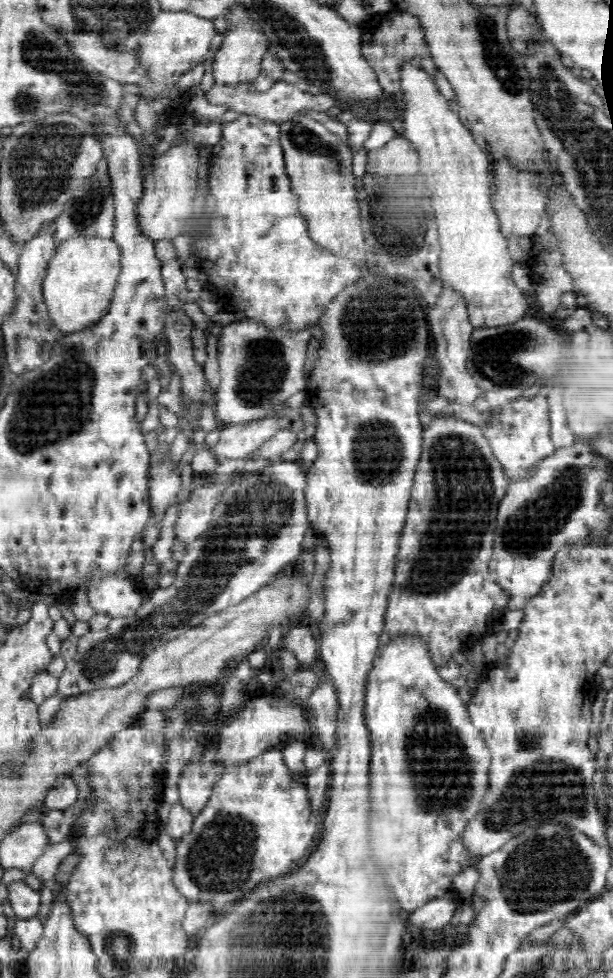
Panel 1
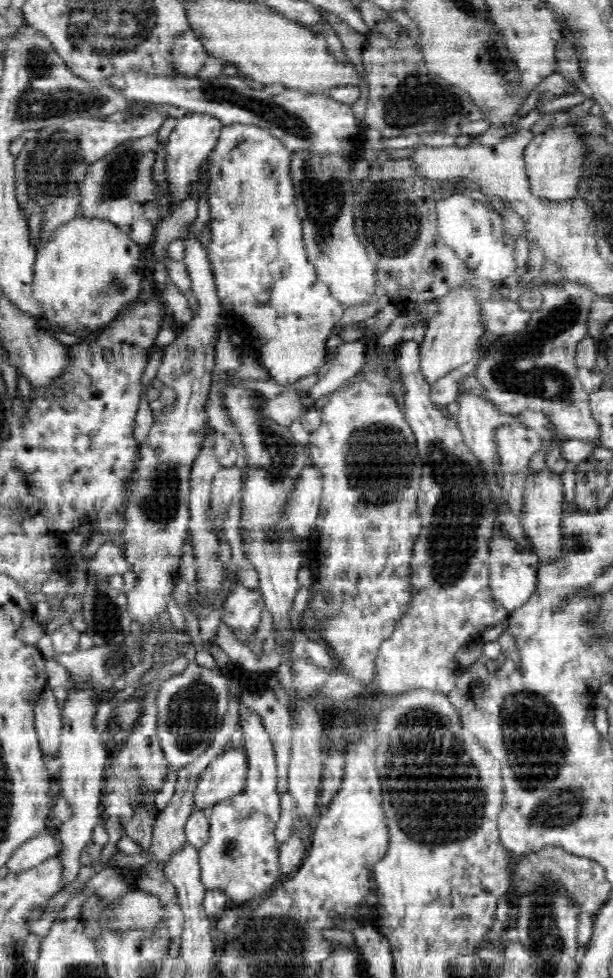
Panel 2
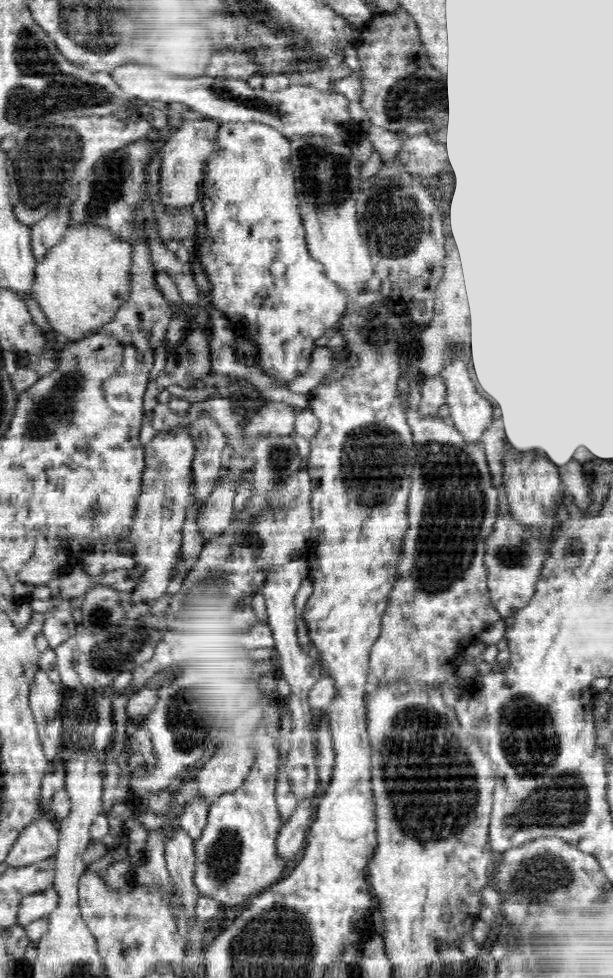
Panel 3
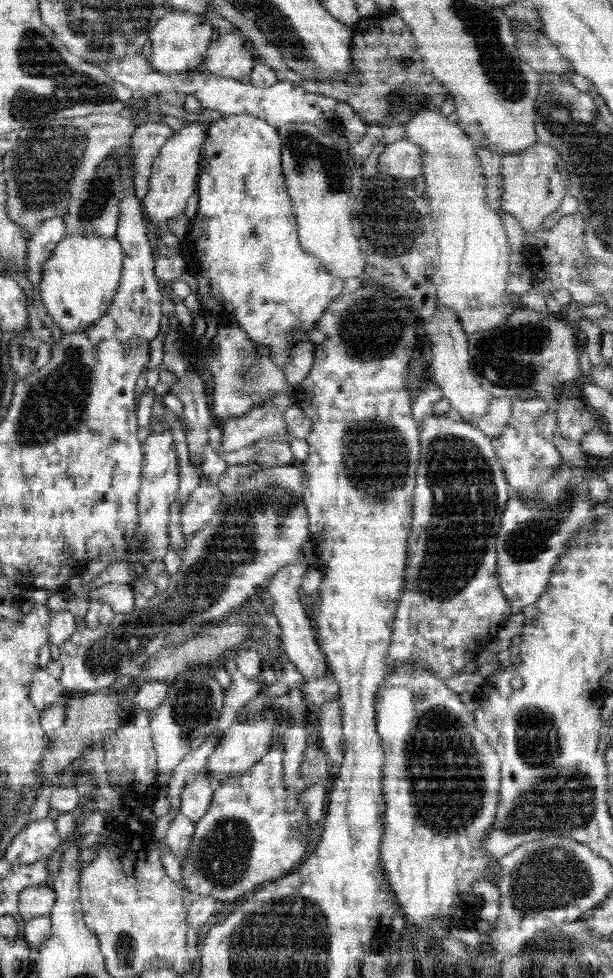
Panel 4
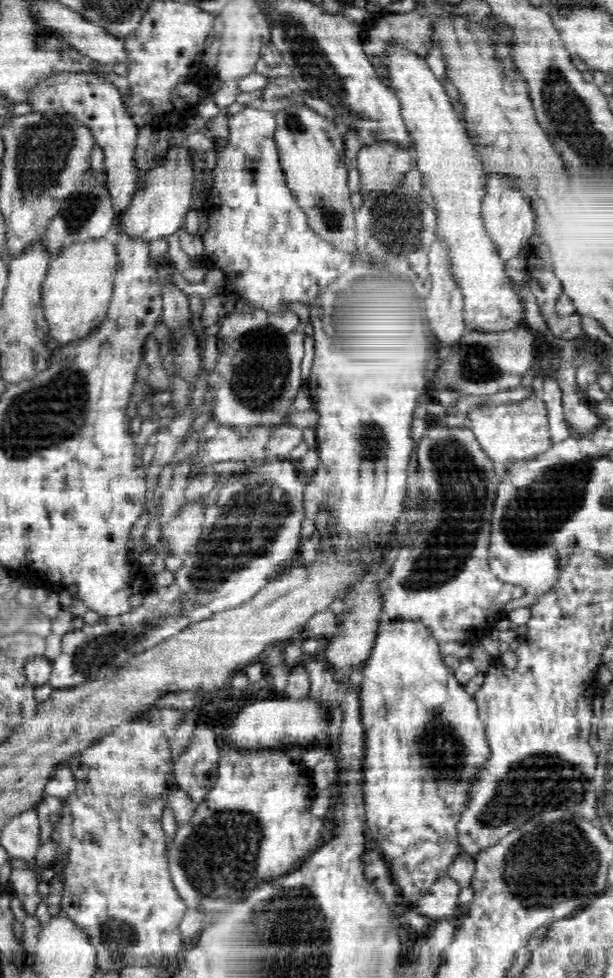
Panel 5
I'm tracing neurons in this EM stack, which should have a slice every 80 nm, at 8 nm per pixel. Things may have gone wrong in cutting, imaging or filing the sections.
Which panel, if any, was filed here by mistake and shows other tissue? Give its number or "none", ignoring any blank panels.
none

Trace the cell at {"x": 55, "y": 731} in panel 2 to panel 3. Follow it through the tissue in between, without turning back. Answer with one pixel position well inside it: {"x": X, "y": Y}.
{"x": 44, "y": 699}

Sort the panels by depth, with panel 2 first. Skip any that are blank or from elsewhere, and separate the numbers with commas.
2, 3, 4, 1, 5

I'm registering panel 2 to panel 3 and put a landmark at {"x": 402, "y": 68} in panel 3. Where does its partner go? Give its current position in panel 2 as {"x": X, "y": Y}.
{"x": 400, "y": 73}

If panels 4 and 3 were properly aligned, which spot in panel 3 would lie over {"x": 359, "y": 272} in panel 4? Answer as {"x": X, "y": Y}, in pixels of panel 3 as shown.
{"x": 367, "y": 273}

